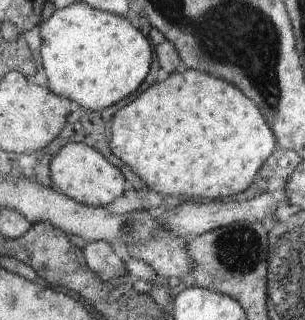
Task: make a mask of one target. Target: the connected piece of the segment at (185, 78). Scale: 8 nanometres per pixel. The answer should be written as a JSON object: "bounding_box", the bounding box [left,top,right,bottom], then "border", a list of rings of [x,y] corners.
{"bounding_box":[109,70,277,200],"border":[[[183,70],[181,74],[173,72],[168,74],[165,80],[155,82],[149,86],[145,91],[141,92],[135,100],[131,100],[128,104],[125,104],[122,108],[119,108],[115,112],[115,116],[111,118],[109,131],[109,150],[117,157],[121,162],[127,165],[127,168],[153,192],[164,196],[181,197],[184,200],[217,200],[226,199],[228,196],[239,194],[249,188],[253,182],[253,176],[259,172],[261,166],[267,157],[277,148],[275,144],[275,138],[269,130],[269,126],[265,124],[263,116],[259,109],[249,98],[245,98],[235,86],[227,84],[224,80],[219,80],[209,74],[203,74],[203,72],[197,72],[197,70]]]}

